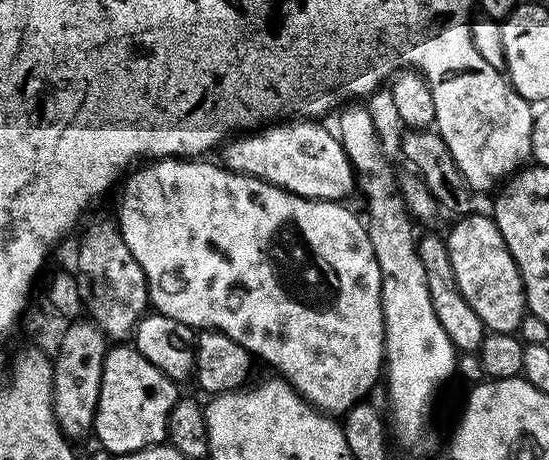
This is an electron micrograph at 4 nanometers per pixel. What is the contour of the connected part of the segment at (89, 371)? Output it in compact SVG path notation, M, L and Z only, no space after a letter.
M85 318L79 322L72 321L63 336L63 345L54 359L54 416L57 418L59 429L72 442L89 436L94 431L96 406L100 400L101 374L104 373L104 358L107 355L109 342L98 325Z

